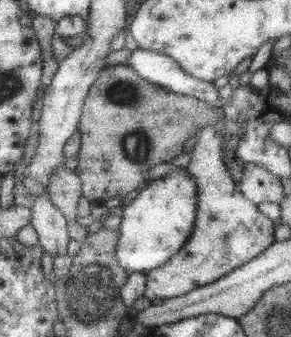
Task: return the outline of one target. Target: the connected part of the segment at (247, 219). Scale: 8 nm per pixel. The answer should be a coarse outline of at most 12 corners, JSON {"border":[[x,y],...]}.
{"border":[[197,130],[186,167],[194,229],[146,273],[144,297],[208,285],[274,242],[272,221],[243,198],[224,141]]}

